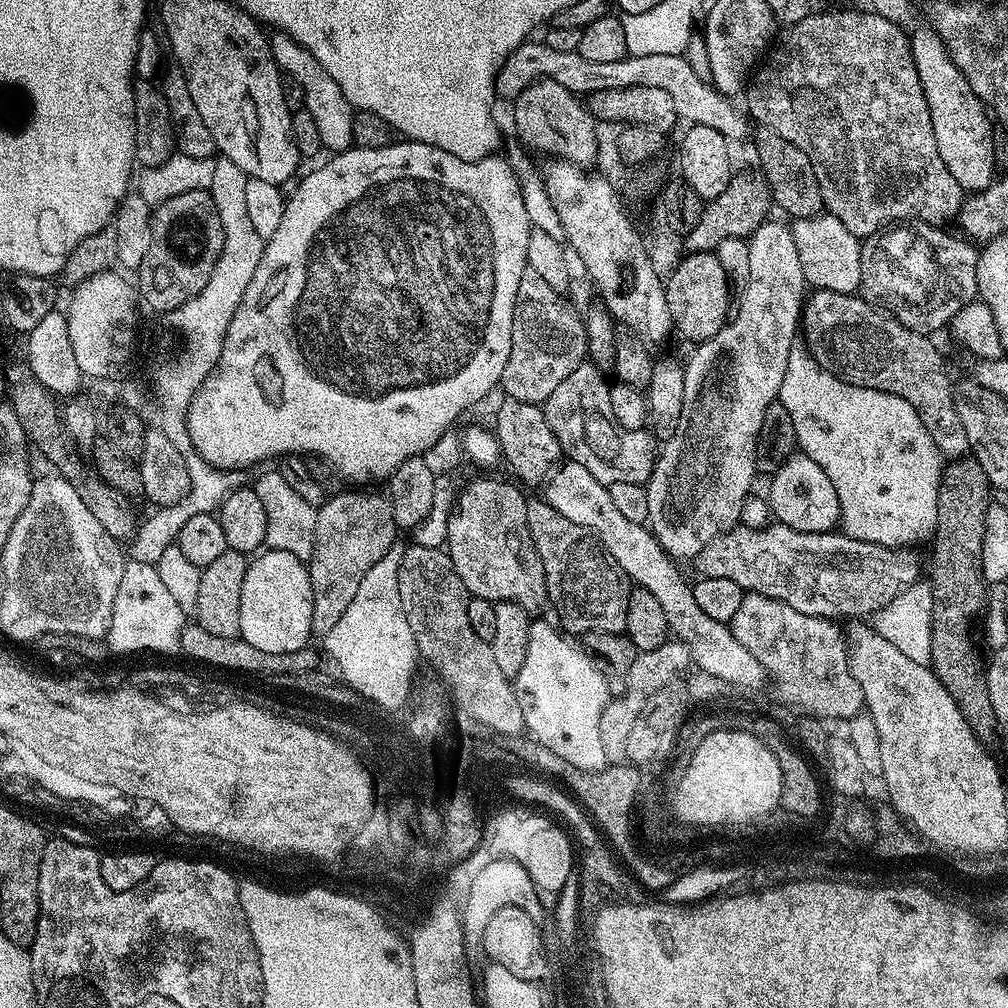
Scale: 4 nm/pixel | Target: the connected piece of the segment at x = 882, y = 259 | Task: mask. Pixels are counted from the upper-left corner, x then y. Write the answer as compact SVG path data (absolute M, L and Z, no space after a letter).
M900 222L889 226L874 235L867 237L860 245L862 254L862 282L859 295L874 308L887 312L902 326L915 332L936 334L939 328L947 329L952 320L962 310L962 306L973 303L977 299L976 260L978 248L967 239L955 240L942 232L941 227L928 222Z

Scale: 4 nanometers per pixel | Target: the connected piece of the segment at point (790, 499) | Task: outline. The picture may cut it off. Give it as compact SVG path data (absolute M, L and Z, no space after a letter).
M797 454L771 473L772 485L766 491L766 499L775 523L794 531L830 532L839 525L840 503L834 494L834 485L826 478L826 470L814 462L814 458Z

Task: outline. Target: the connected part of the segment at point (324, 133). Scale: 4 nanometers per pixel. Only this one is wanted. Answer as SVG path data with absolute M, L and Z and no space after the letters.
M277 31L271 37L270 47L276 67L287 79L302 86L304 109L308 111L310 118L314 118L324 148L327 151L330 150L329 153L335 154L353 147L354 109L342 94L342 90L338 90L338 82L334 82L334 78L330 78L330 74L326 74L326 70L322 70L322 66L314 58L314 54L310 54L310 50L306 50L298 42L294 42L286 33Z

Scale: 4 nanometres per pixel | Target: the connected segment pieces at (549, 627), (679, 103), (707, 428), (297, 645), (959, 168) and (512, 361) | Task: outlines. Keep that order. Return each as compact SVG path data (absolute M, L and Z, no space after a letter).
M536 618L528 625L528 645L526 658L514 677L516 697L522 706L525 729L558 758L566 758L570 766L578 766L587 772L598 772L607 765L606 750L602 750L602 738L598 724L602 722L602 710L608 705L610 693L608 683L598 674L594 662L583 647L571 644L569 637L555 624L548 624L542 618Z
M525 42L519 44L508 55L506 62L496 75L497 97L515 98L524 89L529 88L535 80L558 82L566 90L577 94L591 94L615 88L637 88L638 86L654 86L663 90L674 101L674 110L681 121L688 120L689 125L710 126L718 130L729 142L744 140L748 136L750 120L743 111L735 108L729 97L722 95L704 76L694 74L690 62L684 56L674 54L642 54L626 55L618 62L586 62L582 54L566 50L550 50L542 42Z
M769 218L758 226L758 230L754 230L751 236L747 237L747 242L750 250L750 276L746 286L739 293L740 301L737 304L735 301L734 311L731 313L728 323L722 326L722 330L718 330L718 334L714 334L714 338L697 344L691 349L692 357L683 365L685 389L682 390L681 418L670 436L659 445L656 465L652 468L652 473L646 485L649 502L647 527L650 529L652 537L660 544L665 555L676 562L681 562L681 560L695 561L707 544L713 544L719 536L740 524L739 511L742 500L753 491L752 479L757 479L758 476L756 471L756 443L758 442L758 434L762 430L762 418L766 414L766 406L777 403L782 378L786 374L788 355L794 347L795 340L792 339L795 336L797 339L798 329L802 324L806 285L802 274L802 262L798 262L798 246L794 246L791 227L787 223L779 224L775 218Z
M268 548L261 551L249 563L246 578L242 582L242 610L244 616L239 639L250 642L254 650L266 650L266 654L290 654L305 651L309 647L308 639L313 639L314 636L312 630L314 590L310 586L307 563L299 560L294 554L286 554L286 550Z
M930 26L916 28L910 32L912 57L930 106L930 122L938 142L938 154L946 162L946 170L954 174L954 182L964 188L965 193L975 194L991 186L998 175L996 169L996 144L992 141L992 124L989 109L970 90L970 82L954 66L948 57L942 38Z
M530 270L525 272L522 282L518 286L518 294L514 302L510 358L506 362L506 370L502 370L500 379L502 389L504 388L503 395L518 402L543 405L544 401L550 398L550 394L554 394L556 387L573 370L578 370L580 364L585 363L587 354L588 332L584 328L582 316L562 299L561 293L546 286L546 282L542 282L542 278L538 278L538 274L534 274Z

